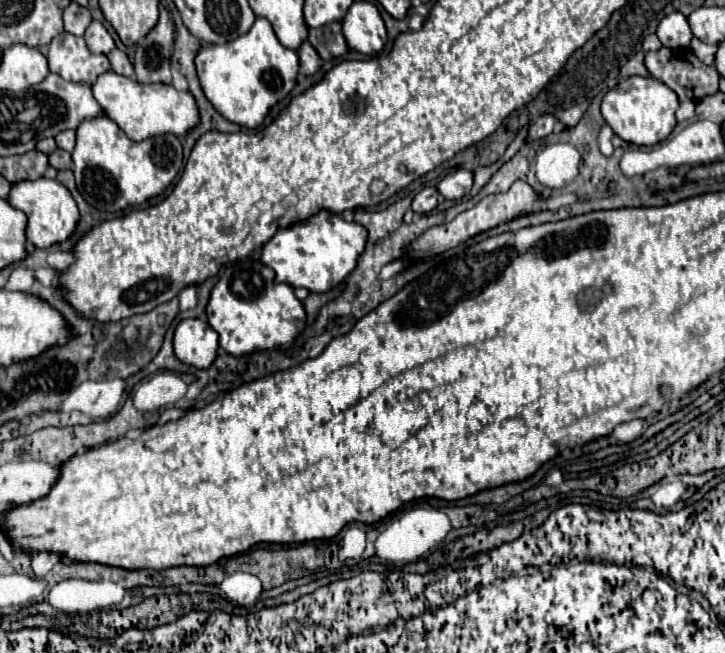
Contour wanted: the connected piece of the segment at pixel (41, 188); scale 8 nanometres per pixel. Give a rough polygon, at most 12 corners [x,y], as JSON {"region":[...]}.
{"region":[[59,180],[11,184],[7,202],[27,216],[37,248],[67,240],[79,220]]}

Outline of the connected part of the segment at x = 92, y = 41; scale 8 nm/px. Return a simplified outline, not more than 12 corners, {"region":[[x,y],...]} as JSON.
{"region":[[95,20],[85,30],[85,42],[95,54],[109,54],[115,42]]}

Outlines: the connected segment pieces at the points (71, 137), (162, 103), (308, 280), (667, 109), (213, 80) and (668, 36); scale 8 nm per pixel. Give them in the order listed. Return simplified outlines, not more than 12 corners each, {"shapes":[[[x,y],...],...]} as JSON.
{"shapes":[[[63,130],[55,136],[59,148],[71,152],[75,130]],[[105,72],[91,86],[131,140],[181,134],[195,100],[171,84]],[[329,210],[259,248],[277,282],[327,292],[349,276],[367,230]],[[651,76],[611,88],[601,114],[625,142],[653,146],[675,128],[677,94]],[[267,18],[195,54],[219,114],[257,128],[297,80]],[[667,14],[657,36],[667,48],[687,48],[693,34],[687,18]]]}

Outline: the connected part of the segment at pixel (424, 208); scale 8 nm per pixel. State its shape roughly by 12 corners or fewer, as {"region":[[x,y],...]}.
{"region":[[423,188],[415,194],[411,210],[427,214],[437,206],[437,190]]}

